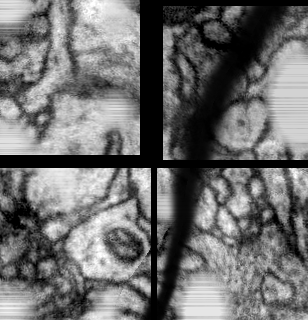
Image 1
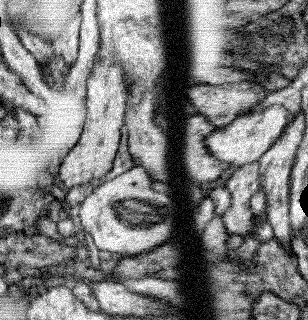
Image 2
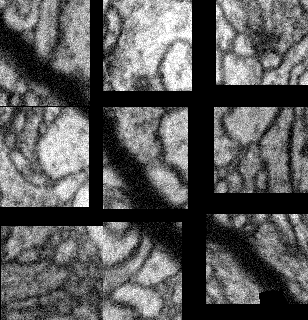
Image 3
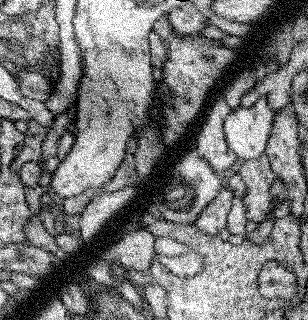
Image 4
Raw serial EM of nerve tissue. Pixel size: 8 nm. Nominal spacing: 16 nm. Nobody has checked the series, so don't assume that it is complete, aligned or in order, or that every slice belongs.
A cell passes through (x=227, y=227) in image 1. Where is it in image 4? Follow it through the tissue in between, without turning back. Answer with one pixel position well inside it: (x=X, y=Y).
(x=237, y=220)

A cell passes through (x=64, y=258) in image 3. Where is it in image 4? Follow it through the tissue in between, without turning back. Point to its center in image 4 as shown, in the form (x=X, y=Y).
(x=69, y=244)

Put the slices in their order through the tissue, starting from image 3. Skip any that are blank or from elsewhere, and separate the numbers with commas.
3, 1, 2, 4

